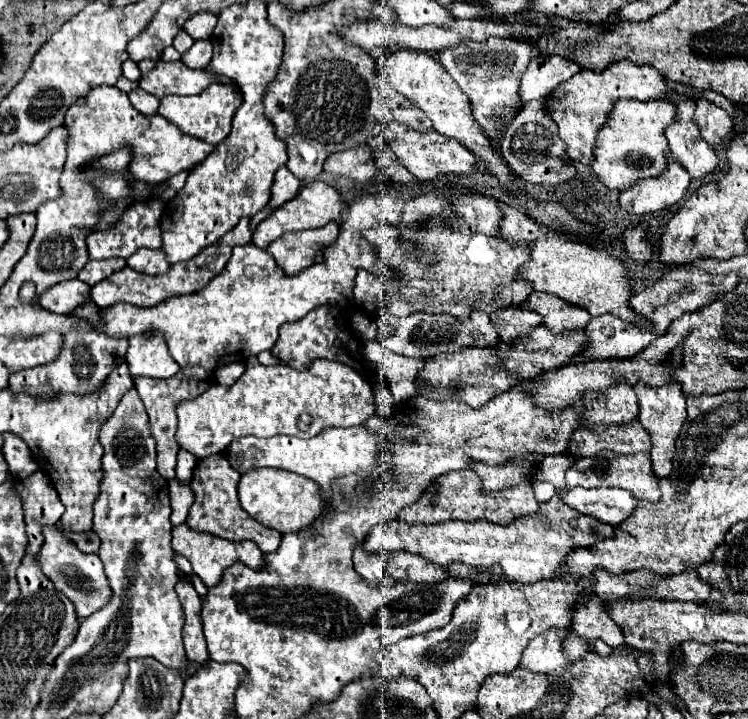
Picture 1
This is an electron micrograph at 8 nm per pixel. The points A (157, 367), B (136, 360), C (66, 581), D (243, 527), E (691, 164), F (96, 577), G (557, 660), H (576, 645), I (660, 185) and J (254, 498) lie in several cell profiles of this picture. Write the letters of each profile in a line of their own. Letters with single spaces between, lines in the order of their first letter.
A B
C F
D
E
G
H
I
J

